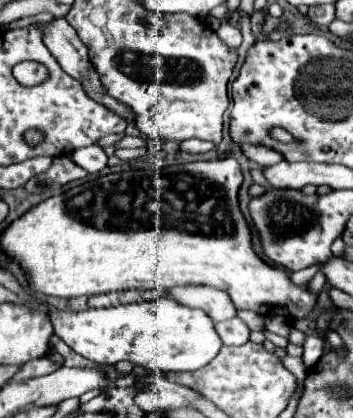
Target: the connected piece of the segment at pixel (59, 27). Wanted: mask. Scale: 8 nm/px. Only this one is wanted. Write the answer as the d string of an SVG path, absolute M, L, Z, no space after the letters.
M54 17L48 23L36 23L36 27L42 31L44 43L50 49L50 53L56 57L56 61L60 63L60 67L74 79L78 79L80 83L86 83L86 93L96 99L98 103L102 103L104 107L116 111L118 115L132 119L132 115L128 115L128 111L124 111L124 107L120 107L120 103L112 103L112 99L108 99L102 91L100 91L100 79L96 79L96 71L92 71L92 63L88 63L88 53L84 43L80 43L76 31L68 25L68 21L64 17Z

